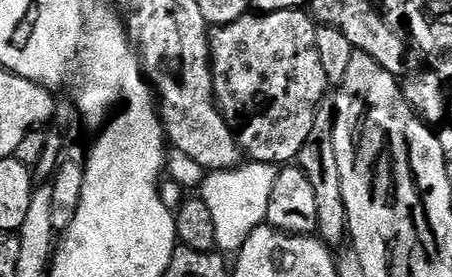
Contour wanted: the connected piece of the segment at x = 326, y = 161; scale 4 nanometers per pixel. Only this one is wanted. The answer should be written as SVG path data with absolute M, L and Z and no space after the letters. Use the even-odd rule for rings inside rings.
M324 103L319 106L313 119L313 127L309 130L309 139L305 139L305 147L301 147L297 164L305 175L309 175L309 183L317 198L318 238L328 247L342 246L348 240L347 212L345 211L345 195L341 195L341 171L337 167L337 147L335 146L335 106Z

